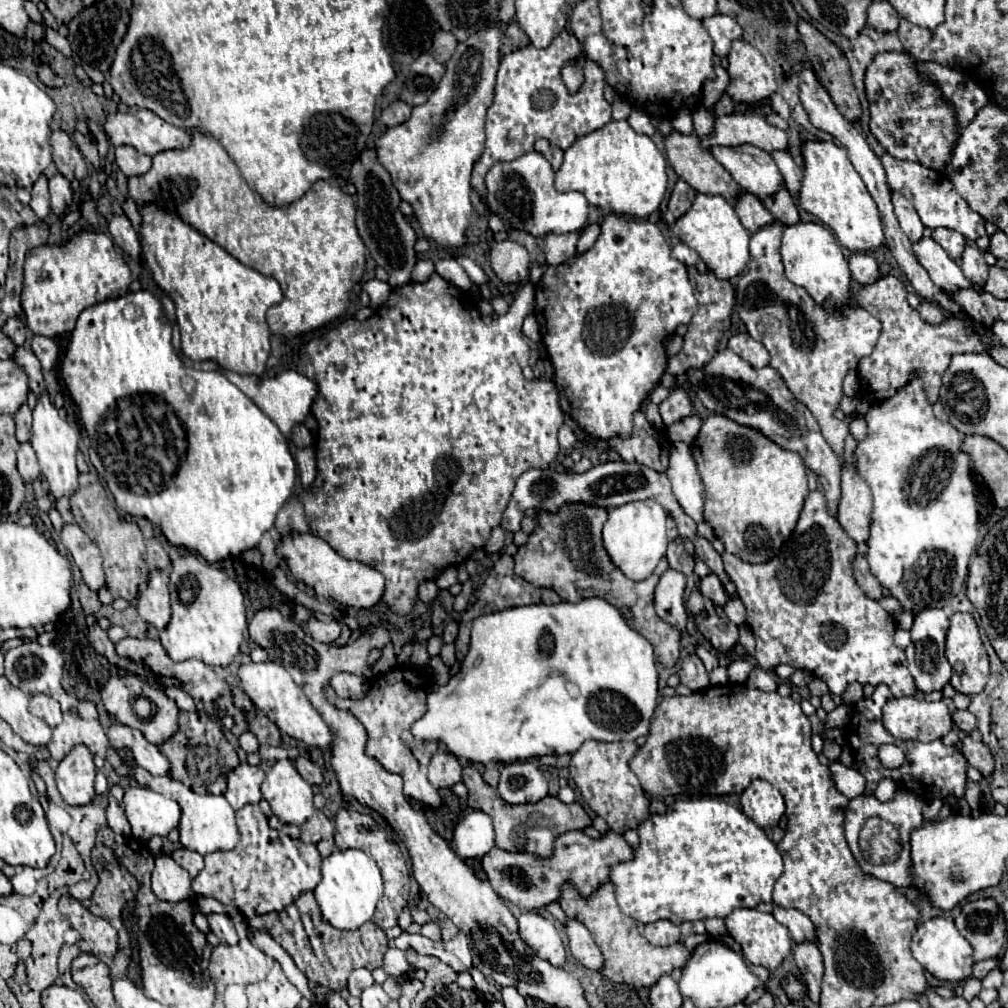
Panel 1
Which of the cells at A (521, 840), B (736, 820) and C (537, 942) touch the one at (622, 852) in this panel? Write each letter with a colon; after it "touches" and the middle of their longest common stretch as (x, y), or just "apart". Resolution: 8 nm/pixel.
A: touches (534, 853)
B: touches (620, 861)
C: touches (531, 910)

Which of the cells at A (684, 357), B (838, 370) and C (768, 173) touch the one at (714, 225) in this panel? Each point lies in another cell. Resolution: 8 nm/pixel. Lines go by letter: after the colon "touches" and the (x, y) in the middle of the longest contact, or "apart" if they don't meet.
A: touches (719, 277)
B: touches (749, 257)
C: apart

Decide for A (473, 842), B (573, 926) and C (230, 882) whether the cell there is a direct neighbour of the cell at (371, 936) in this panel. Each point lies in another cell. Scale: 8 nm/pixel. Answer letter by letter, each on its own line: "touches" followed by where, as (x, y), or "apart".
A: apart
B: apart
C: touches (299, 895)

